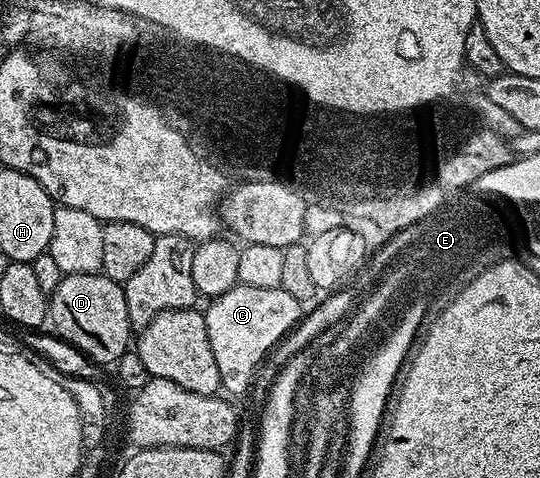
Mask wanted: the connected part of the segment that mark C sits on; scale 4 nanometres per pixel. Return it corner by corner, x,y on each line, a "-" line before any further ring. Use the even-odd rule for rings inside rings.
238,285
208,306
203,311
207,337
211,341
211,353
215,353
215,365
219,365
221,386
230,391
230,396
241,395
249,386
254,386
262,359
293,330
303,315
303,304
281,286
255,289

